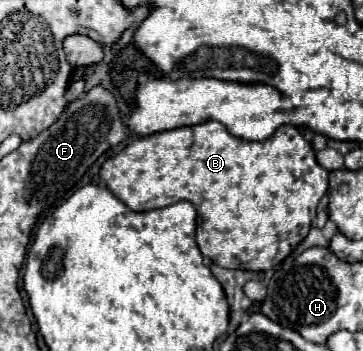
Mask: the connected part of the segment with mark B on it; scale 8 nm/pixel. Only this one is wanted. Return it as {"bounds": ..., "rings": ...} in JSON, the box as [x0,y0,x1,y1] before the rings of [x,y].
{"bounds":[99,120,329,270],"rings":[[[215,120],[137,138],[103,162],[99,178],[127,208],[133,208],[133,212],[147,212],[189,200],[197,210],[197,244],[201,254],[221,268],[239,270],[269,270],[285,260],[309,234],[317,204],[329,184],[329,172],[317,164],[313,146],[295,126],[281,126],[271,138],[251,142],[231,136],[227,128]]]}

